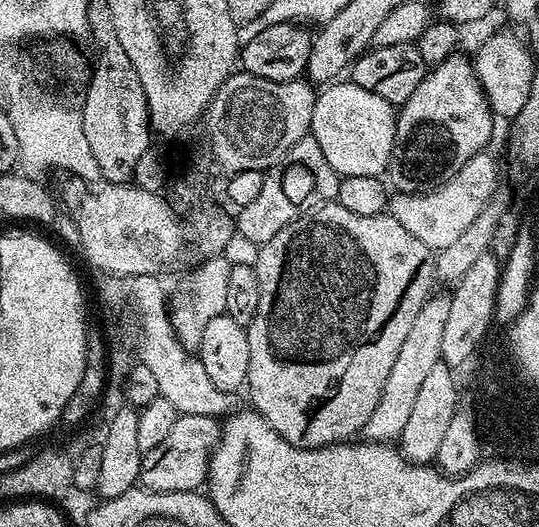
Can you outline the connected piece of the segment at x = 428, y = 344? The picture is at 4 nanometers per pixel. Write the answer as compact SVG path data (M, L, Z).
M434 292L425 300L419 315L415 315L411 331L407 331L407 339L403 339L403 347L399 347L399 355L391 366L391 375L387 375L387 384L383 386L383 395L379 395L379 403L375 403L375 411L371 411L371 419L367 419L363 430L364 440L393 443L400 438L411 416L411 406L419 395L419 386L431 367L441 361L443 330L447 327L447 315L450 312L451 296L448 292Z

